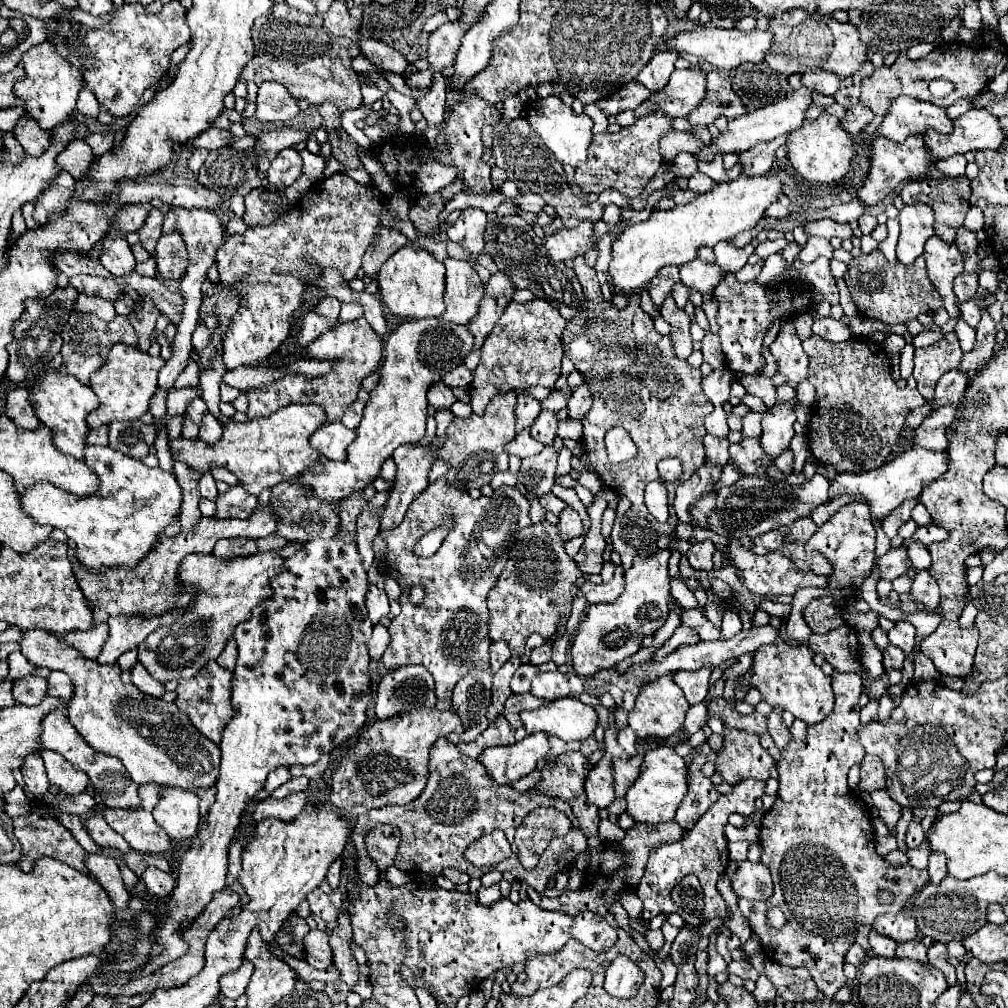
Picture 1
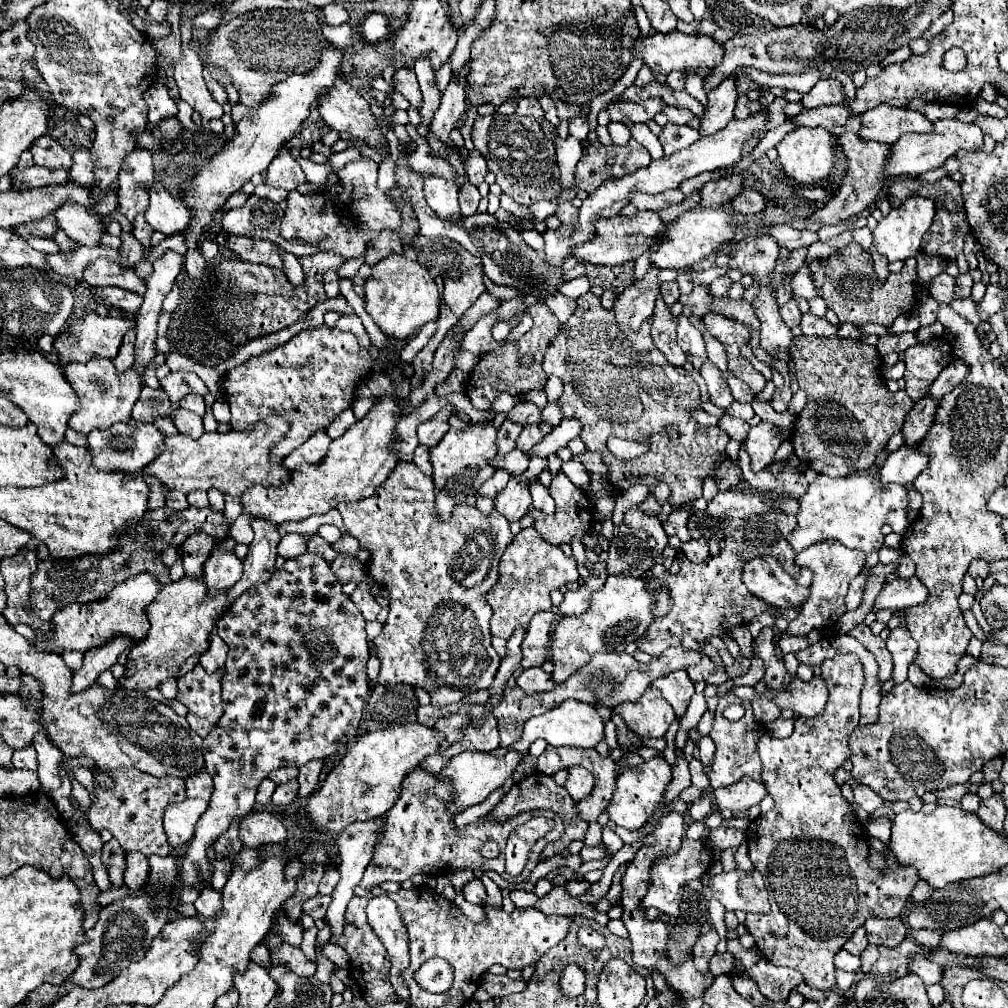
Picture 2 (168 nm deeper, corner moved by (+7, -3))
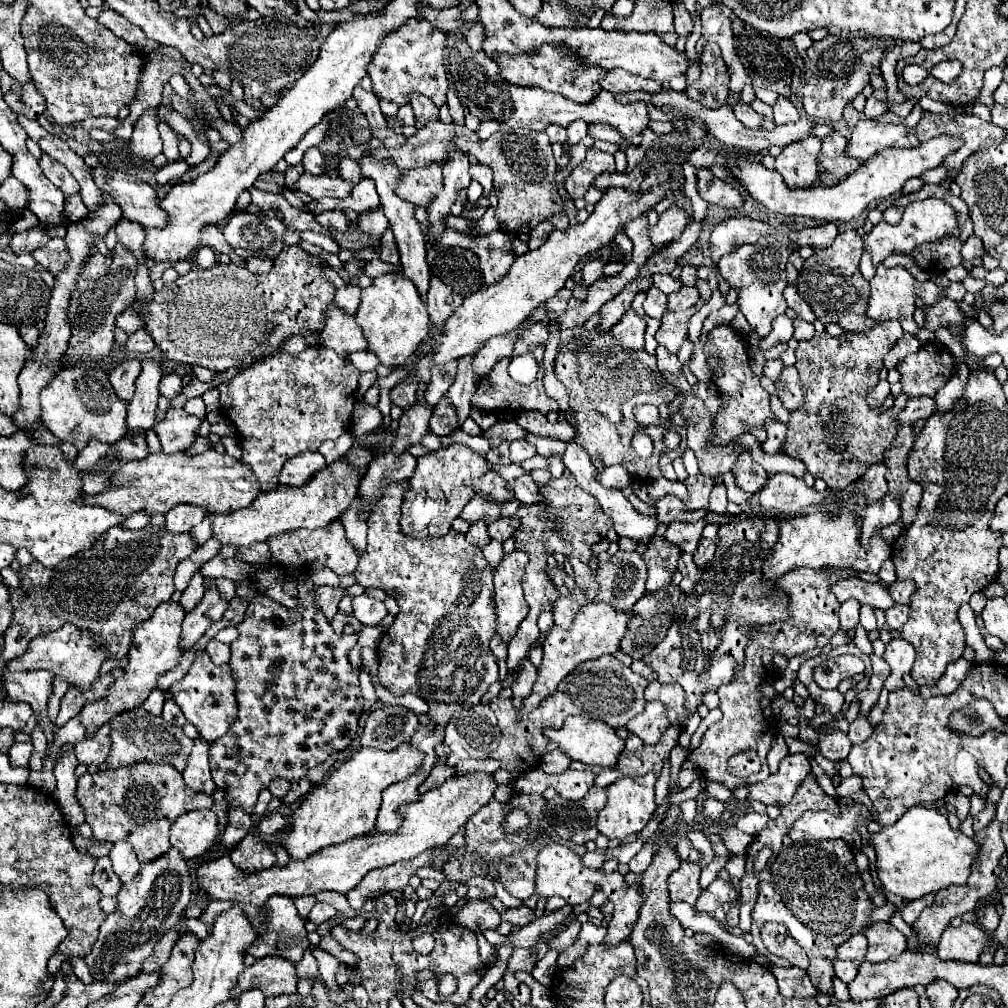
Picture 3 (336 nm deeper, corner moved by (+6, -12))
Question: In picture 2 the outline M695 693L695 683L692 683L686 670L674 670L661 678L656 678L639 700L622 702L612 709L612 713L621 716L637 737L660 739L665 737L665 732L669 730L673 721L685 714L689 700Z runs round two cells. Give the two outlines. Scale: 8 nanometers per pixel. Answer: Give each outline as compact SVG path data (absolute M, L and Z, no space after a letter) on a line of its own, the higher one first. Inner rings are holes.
M674 670L661 678L656 678L652 686L655 686L669 702L677 717L685 714L691 696L696 693L695 683L692 683L686 670Z
M649 685L636 702L622 702L612 709L621 716L637 737L660 739L665 737L673 721L678 718L671 705L655 686Z

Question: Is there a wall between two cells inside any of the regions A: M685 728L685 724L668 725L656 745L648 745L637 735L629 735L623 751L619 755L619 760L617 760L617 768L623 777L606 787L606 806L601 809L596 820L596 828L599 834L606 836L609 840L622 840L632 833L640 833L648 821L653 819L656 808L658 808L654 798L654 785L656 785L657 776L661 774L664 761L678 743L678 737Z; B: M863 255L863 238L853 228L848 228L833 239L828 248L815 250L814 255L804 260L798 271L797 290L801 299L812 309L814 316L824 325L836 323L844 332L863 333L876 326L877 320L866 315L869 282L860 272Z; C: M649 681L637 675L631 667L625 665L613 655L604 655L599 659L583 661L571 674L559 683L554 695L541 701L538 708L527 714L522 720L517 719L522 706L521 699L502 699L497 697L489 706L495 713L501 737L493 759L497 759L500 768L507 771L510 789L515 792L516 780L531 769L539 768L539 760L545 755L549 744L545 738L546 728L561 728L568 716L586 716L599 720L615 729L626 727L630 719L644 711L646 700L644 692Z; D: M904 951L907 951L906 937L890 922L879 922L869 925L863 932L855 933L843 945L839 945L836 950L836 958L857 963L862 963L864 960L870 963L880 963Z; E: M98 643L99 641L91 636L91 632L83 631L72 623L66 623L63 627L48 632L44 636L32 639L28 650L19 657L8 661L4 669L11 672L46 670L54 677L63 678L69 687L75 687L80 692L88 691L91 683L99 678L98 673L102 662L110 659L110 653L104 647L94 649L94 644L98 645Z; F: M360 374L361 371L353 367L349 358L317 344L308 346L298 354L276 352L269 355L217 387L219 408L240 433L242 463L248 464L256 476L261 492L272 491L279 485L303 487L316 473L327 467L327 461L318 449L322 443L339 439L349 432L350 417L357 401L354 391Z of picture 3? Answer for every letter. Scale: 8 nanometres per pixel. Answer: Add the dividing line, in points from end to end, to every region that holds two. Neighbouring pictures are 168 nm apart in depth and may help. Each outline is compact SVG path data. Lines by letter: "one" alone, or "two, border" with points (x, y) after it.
A: two, border (657, 775), (650, 771), (640, 775), (623, 776)
B: one
C: one
D: two, border (864, 931), (866, 937), (865, 959)
E: one
F: two, border (317, 451), (304, 451), (292, 456), (281, 467), (278, 476), (279, 484)

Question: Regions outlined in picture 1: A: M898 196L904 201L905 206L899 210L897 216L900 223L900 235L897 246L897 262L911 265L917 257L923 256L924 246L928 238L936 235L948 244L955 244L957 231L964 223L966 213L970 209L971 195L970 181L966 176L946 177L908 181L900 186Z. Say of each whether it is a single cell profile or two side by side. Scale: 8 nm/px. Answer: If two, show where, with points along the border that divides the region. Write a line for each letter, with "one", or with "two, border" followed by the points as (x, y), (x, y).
A: two, border (905, 204), (924, 202), (933, 211), (934, 234)

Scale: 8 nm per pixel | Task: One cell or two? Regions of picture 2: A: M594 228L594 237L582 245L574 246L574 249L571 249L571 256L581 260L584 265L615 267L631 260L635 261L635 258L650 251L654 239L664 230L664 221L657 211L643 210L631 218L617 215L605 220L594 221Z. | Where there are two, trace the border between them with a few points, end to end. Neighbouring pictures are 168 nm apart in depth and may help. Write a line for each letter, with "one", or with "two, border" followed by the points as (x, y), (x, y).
A: one

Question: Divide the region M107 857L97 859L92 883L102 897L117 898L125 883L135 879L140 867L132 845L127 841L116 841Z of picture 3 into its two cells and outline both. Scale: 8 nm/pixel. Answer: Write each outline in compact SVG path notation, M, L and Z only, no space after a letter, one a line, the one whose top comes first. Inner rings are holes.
M116 841L107 857L112 862L112 869L118 875L121 883L130 883L135 879L140 867L132 845L127 841Z
M108 857L97 859L95 869L92 875L92 883L102 897L117 898L122 888L120 878L112 869L112 862Z

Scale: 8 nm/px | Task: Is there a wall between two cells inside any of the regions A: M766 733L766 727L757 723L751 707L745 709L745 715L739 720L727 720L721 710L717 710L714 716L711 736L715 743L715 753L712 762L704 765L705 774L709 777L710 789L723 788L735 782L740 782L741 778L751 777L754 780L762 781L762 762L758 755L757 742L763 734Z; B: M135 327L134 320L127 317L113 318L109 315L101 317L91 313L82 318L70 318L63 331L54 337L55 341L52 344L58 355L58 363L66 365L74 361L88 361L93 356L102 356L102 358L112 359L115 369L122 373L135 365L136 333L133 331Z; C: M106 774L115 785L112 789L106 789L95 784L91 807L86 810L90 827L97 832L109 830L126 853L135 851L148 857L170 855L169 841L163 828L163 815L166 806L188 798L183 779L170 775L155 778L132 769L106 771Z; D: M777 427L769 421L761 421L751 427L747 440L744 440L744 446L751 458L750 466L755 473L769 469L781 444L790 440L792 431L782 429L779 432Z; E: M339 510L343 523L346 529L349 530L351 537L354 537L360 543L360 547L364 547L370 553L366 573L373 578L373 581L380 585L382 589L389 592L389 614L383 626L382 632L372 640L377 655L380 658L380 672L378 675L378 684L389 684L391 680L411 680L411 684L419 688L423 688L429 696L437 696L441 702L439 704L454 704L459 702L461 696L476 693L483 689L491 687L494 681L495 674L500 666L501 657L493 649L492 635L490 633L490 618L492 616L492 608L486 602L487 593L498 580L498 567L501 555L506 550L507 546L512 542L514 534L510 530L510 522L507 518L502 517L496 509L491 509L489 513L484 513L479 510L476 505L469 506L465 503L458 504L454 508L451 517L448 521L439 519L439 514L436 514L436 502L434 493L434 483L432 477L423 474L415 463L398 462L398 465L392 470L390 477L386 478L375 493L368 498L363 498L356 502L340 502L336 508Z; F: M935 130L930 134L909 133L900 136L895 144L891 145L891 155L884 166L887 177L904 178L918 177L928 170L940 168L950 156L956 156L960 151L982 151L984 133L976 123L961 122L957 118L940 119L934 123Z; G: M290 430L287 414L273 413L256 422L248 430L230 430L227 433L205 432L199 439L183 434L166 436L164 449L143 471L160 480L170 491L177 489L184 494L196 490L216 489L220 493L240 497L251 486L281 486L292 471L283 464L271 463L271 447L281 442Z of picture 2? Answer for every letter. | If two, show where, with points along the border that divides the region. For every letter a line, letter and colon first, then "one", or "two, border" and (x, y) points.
A: one
B: two, border (132, 330), (130, 329), (122, 337), (118, 351), (111, 358)
C: one
D: one
E: one
F: one
G: one

